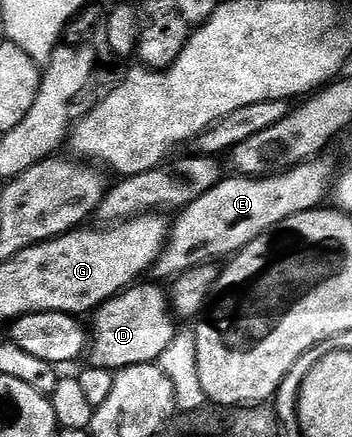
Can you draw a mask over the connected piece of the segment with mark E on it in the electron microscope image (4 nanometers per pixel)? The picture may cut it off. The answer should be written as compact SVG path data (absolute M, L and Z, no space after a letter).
M315 158L275 176L255 180L251 176L239 175L232 180L224 178L177 213L178 221L173 221L166 249L155 262L153 275L158 275L159 281L170 282L196 266L215 263L219 259L217 256L233 257L234 253L248 246L248 242L284 222L284 218L319 207L325 196L327 199L335 176L336 168L326 158Z

